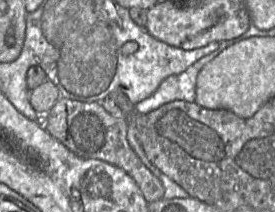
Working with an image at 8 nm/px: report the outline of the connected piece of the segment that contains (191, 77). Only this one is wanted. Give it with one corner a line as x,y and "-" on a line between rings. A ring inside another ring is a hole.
233,40
220,42
217,50
202,57
181,74
167,77
150,97
135,105
135,110
140,114
146,114
176,100
195,102
196,80
199,72
231,44

